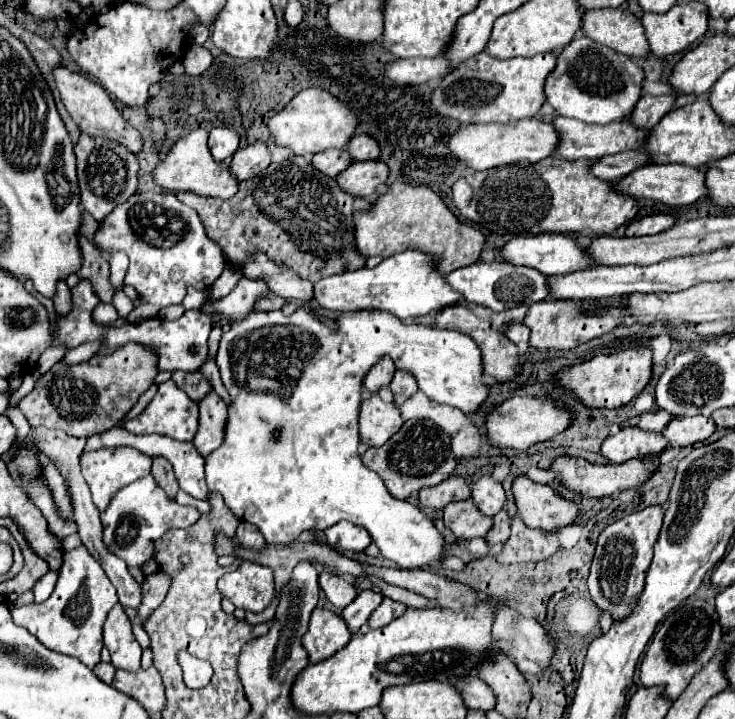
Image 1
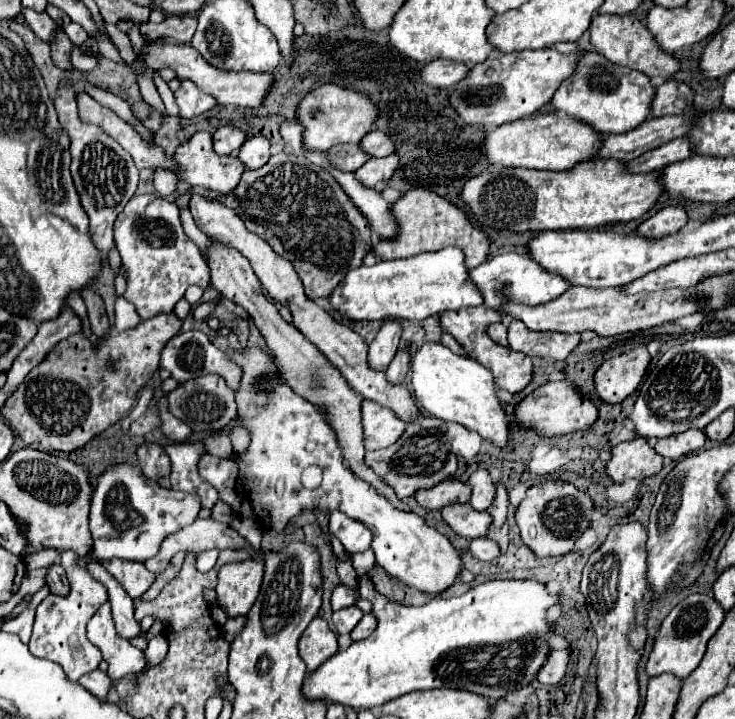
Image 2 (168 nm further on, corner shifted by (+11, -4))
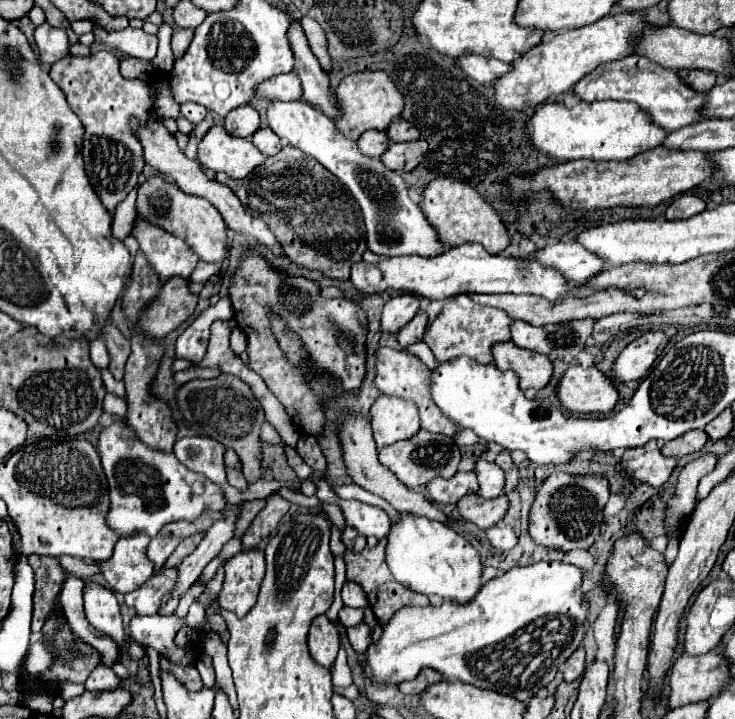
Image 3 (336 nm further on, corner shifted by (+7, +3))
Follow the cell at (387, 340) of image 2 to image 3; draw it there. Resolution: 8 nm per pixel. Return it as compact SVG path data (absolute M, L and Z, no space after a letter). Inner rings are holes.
M393 296L381 314L381 332L399 334L399 330L413 320L419 310L417 296Z

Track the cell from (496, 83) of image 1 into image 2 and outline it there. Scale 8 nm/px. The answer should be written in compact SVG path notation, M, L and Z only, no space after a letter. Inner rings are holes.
M573 41L555 43L553 47L543 47L537 51L525 49L515 53L491 55L485 63L471 67L469 77L465 77L459 85L453 87L449 103L455 107L455 111L465 123L483 123L487 129L529 117L551 101L559 83L573 75L577 59L581 59L583 53L585 49L577 41Z

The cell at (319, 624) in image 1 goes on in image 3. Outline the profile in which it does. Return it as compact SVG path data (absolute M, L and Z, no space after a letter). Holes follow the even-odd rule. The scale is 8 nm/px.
M325 614L317 616L309 628L309 652L313 660L325 668L329 668L337 658L339 632Z

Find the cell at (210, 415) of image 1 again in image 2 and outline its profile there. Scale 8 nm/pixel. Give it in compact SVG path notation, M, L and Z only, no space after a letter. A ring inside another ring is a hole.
M213 435L213 437L205 439L205 447L211 455L217 455L221 459L225 459L233 453L233 445L231 445L229 437L225 437L225 435Z

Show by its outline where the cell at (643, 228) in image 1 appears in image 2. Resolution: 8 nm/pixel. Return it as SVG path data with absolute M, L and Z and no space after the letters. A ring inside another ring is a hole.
M669 205L659 209L653 217L639 225L639 233L647 237L661 237L667 233L675 233L687 225L687 213L681 207Z

